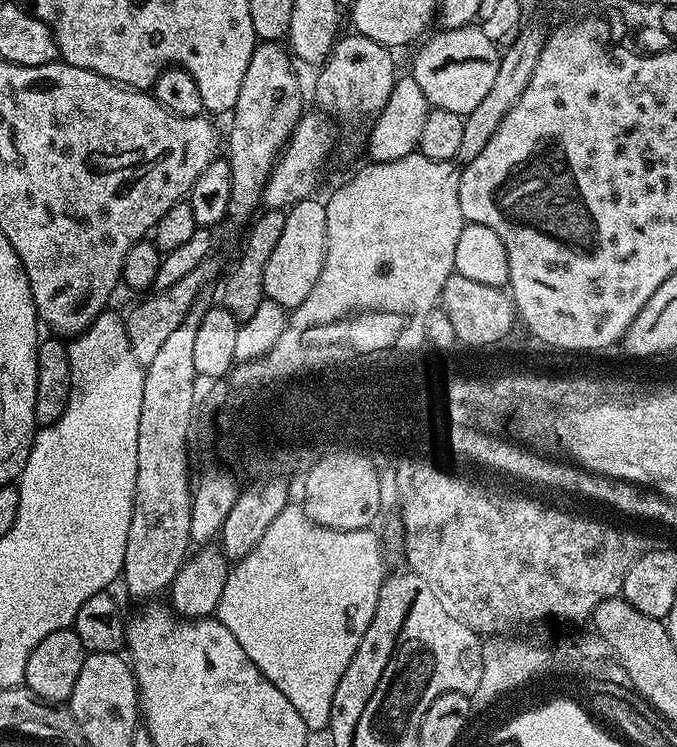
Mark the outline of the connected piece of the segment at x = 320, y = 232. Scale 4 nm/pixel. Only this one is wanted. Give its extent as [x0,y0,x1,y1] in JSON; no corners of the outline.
[262,199,326,310]

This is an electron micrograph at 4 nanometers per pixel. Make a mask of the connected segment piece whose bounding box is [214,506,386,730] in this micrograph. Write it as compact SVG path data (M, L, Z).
M289 506L284 508L278 514L278 518L274 518L274 522L270 522L270 526L266 526L266 534L262 534L258 546L254 546L254 550L250 550L250 554L246 554L246 558L237 561L229 571L226 586L222 590L222 598L214 613L215 619L222 621L226 630L230 630L230 634L234 634L234 638L238 638L242 650L246 650L246 658L250 658L250 662L254 662L254 666L258 666L258 670L262 670L262 674L266 678L270 678L270 682L274 682L274 686L278 686L278 690L282 690L282 694L286 694L286 698L290 698L290 706L294 706L294 710L298 710L298 714L302 714L302 722L306 722L309 730L327 729L324 680L335 682L342 678L342 674L346 674L346 666L350 666L350 658L354 658L354 654L358 650L358 642L362 642L362 634L366 634L370 622L376 617L378 594L386 579L384 552L380 549L378 541L363 540L364 538L363 535L354 532L325 530L304 513L303 507Z

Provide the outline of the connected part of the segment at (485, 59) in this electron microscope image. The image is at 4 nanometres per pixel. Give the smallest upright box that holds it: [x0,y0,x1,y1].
[410,23,502,117]

